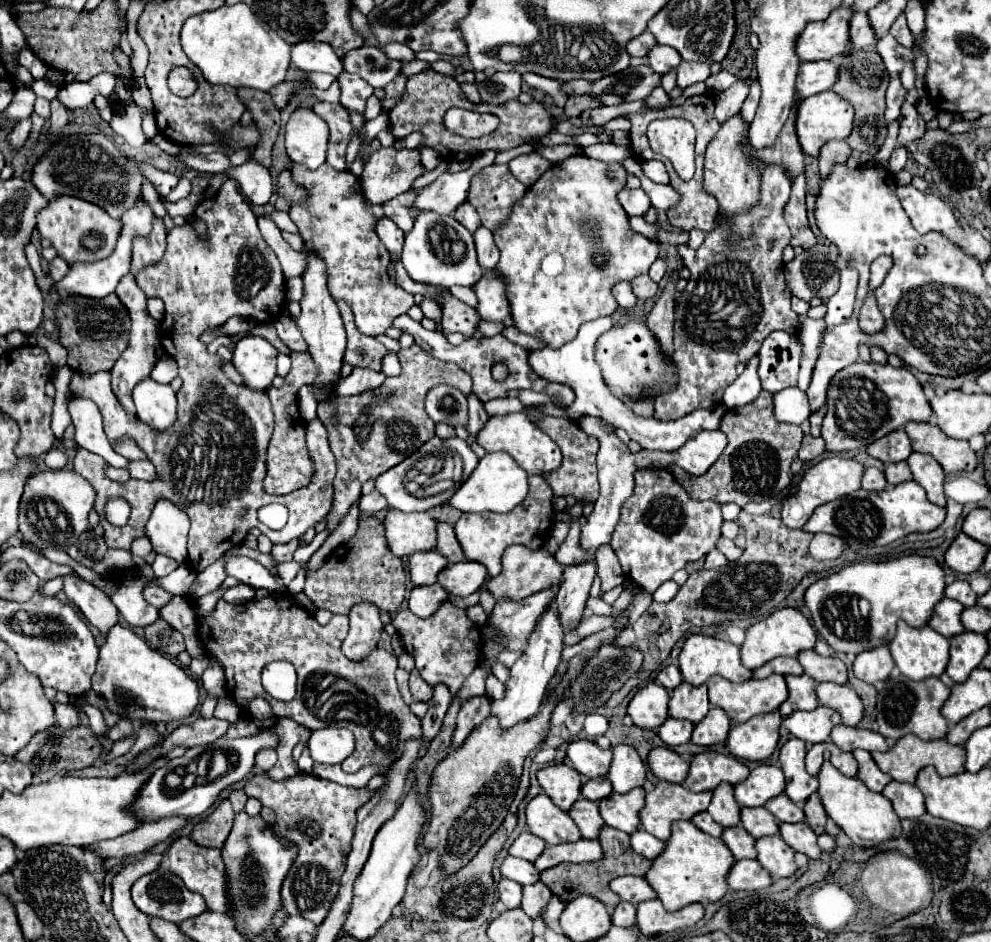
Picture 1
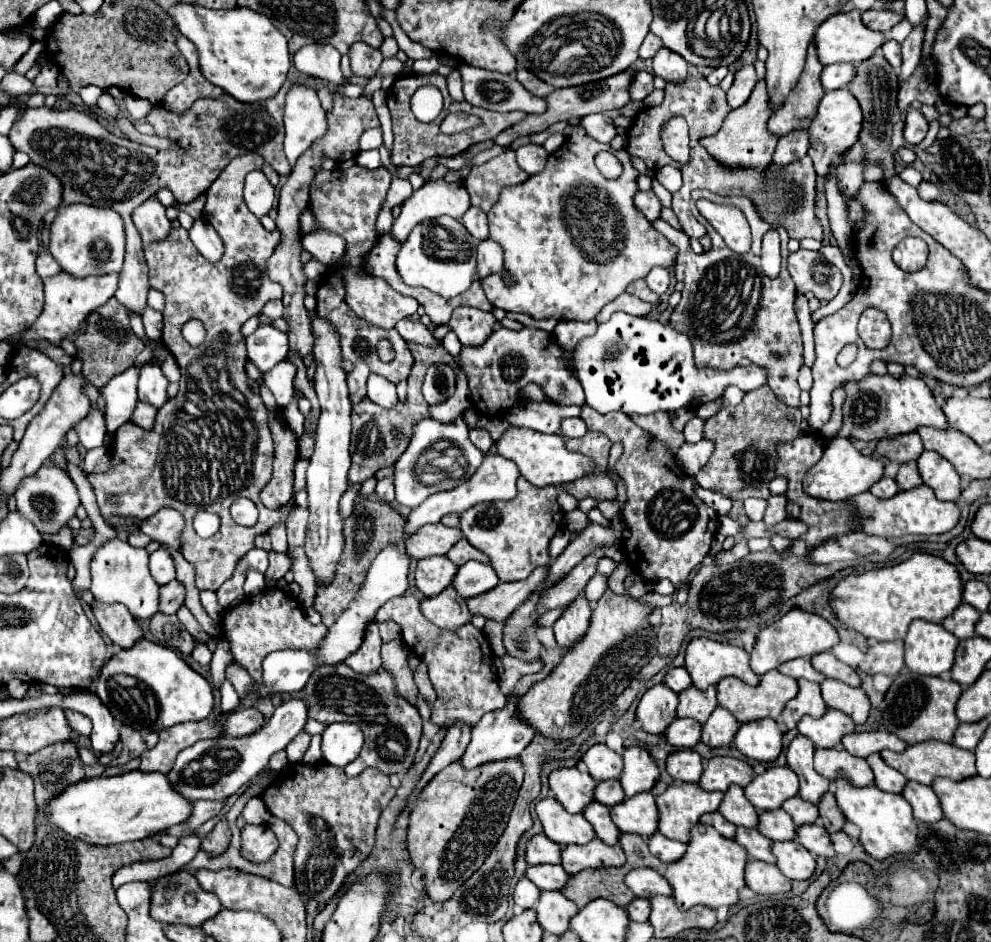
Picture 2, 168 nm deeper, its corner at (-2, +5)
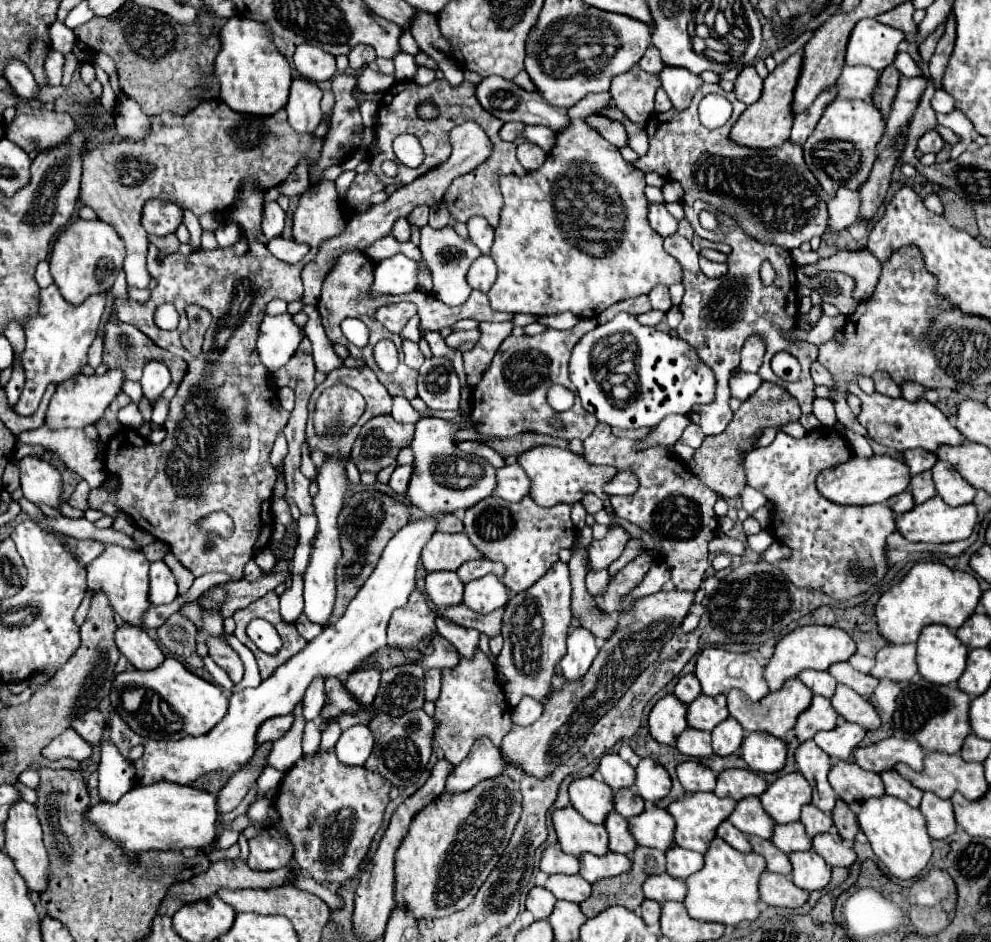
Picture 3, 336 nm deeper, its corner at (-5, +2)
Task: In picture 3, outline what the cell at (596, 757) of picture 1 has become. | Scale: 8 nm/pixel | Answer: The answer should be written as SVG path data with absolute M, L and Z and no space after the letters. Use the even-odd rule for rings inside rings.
M604 754L602 760L600 760L600 766L598 766L600 774L604 776L606 784L614 790L620 790L620 788L632 788L634 786L634 780L636 780L636 770L624 762L618 754Z

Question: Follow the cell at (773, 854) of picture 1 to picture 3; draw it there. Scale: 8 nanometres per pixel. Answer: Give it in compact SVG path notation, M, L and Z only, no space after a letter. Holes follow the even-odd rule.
M814 850L808 852L792 852L790 854L792 862L792 882L806 890L822 890L830 882L830 868L824 864L824 858L818 856Z

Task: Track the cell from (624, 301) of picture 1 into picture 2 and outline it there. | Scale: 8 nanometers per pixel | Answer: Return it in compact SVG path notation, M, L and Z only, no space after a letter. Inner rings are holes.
M623 293L623 295L619 295L617 299L613 299L609 305L605 305L601 309L601 313L597 315L597 321L599 323L605 323L611 317L611 313L615 313L615 311L625 311L629 315L643 317L643 315L647 315L651 311L651 305L647 301L641 301L639 297L633 297L629 293Z

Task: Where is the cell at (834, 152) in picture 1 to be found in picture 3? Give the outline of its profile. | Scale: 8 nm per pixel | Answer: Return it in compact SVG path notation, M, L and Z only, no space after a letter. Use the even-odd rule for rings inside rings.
M900 78L896 98L892 102L892 110L886 120L886 134L878 144L878 154L892 142L892 138L902 130L902 126L912 118L916 106L920 104L922 92L926 90L928 80L926 78Z

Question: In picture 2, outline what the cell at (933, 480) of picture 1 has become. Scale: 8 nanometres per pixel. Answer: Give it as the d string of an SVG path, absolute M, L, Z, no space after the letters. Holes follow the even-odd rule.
M923 451L917 459L919 473L925 485L929 485L935 491L935 497L939 501L957 501L961 495L961 483L959 475L953 469L953 465L937 455L935 451Z

